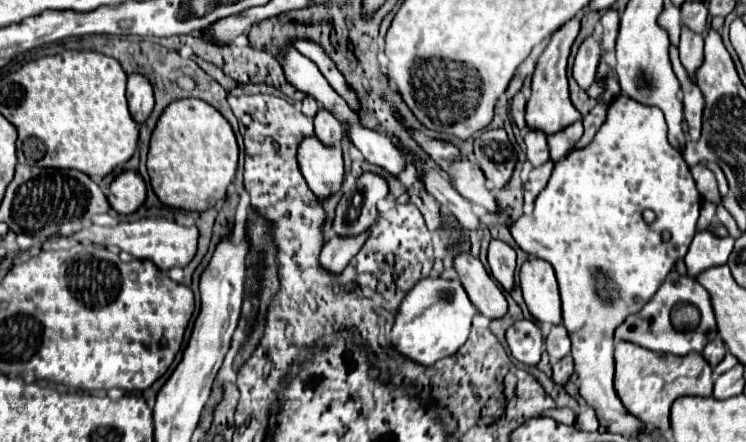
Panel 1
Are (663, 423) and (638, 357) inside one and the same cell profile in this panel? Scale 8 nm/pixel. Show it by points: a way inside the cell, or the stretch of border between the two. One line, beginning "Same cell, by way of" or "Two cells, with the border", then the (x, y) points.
Same cell, by way of (636, 392)

